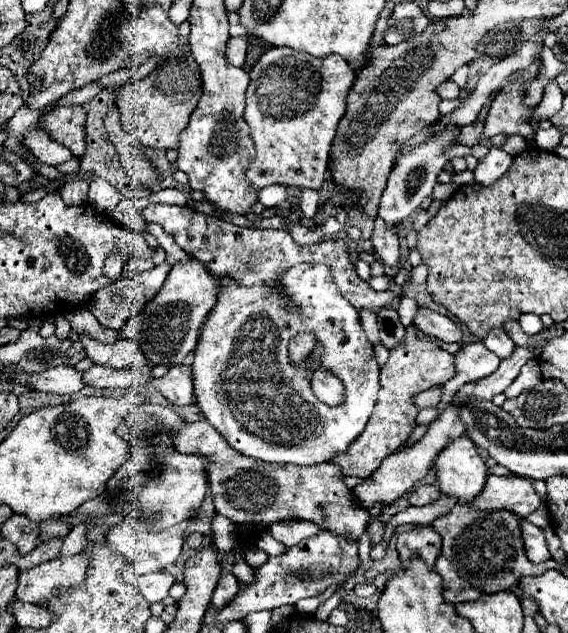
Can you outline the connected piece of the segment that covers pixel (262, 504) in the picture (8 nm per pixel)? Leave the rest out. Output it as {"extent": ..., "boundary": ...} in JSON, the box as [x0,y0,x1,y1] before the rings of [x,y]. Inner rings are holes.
{"extent":[174,421,370,543],"boundary":[[[206,421],[186,423],[186,427],[178,431],[178,439],[174,439],[174,443],[182,453],[194,453],[210,459],[208,479],[216,513],[228,517],[236,525],[270,527],[286,517],[294,517],[312,521],[346,541],[358,543],[366,533],[370,511],[354,499],[354,493],[350,487],[346,487],[344,477],[340,477],[340,465],[336,463],[298,467],[290,463],[266,463],[250,459],[234,451]]]}

